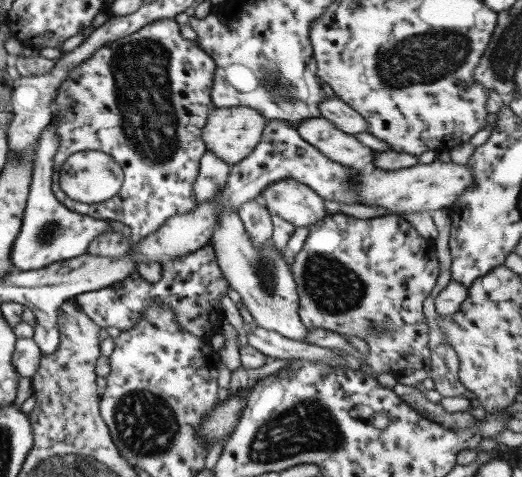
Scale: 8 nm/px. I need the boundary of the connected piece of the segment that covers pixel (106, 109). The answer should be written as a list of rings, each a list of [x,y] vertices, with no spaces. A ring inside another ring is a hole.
[[[164,18],[162,20],[154,20],[150,24],[143,26],[138,32],[134,32],[130,36],[106,43],[102,45],[100,49],[90,55],[88,60],[80,63],[78,67],[74,68],[67,74],[64,81],[59,85],[57,89],[57,96],[55,97],[54,104],[51,104],[51,122],[55,121],[56,129],[55,134],[58,140],[58,149],[54,154],[54,166],[51,182],[51,189],[54,196],[59,200],[61,204],[64,204],[66,208],[72,210],[72,212],[78,212],[79,214],[90,216],[95,220],[100,221],[116,221],[122,222],[122,224],[129,226],[131,230],[131,239],[134,243],[144,239],[144,237],[156,232],[162,225],[166,223],[168,218],[177,216],[178,214],[185,214],[194,208],[197,208],[197,200],[194,197],[194,191],[192,188],[196,183],[200,170],[200,158],[207,151],[206,144],[203,140],[204,126],[208,123],[210,114],[216,110],[214,102],[212,102],[212,86],[214,83],[214,73],[216,73],[216,63],[214,59],[208,56],[208,53],[204,52],[194,41],[190,41],[182,37],[180,33],[180,25],[172,18]],[[83,151],[100,151],[112,156],[114,160],[122,167],[123,170],[123,185],[122,190],[119,193],[103,201],[102,203],[85,204],[84,202],[77,202],[64,191],[59,190],[59,174],[64,162],[71,155],[80,153]]]

